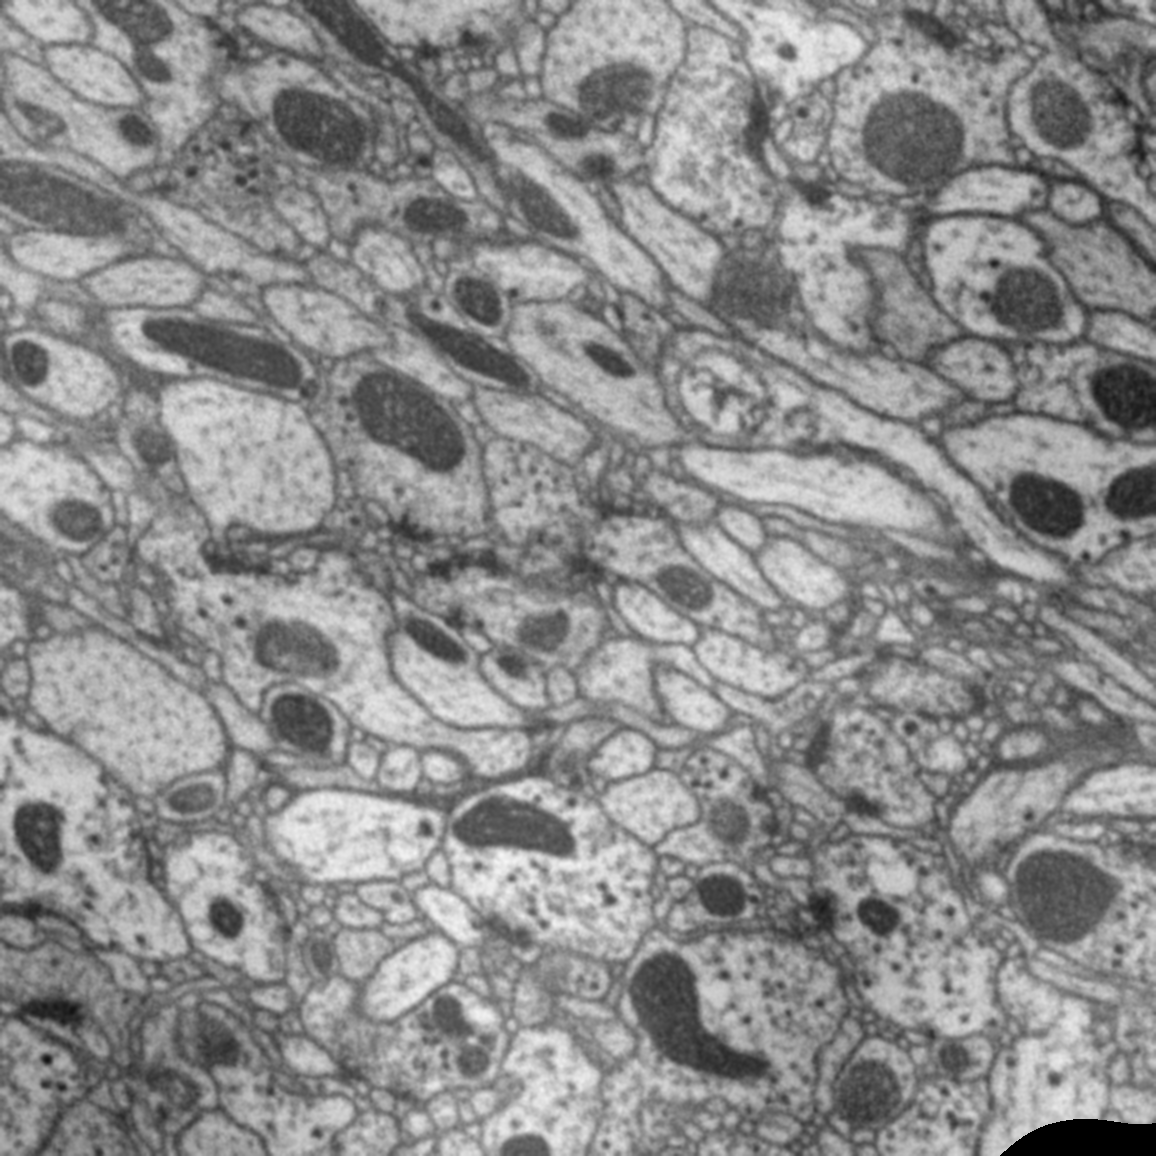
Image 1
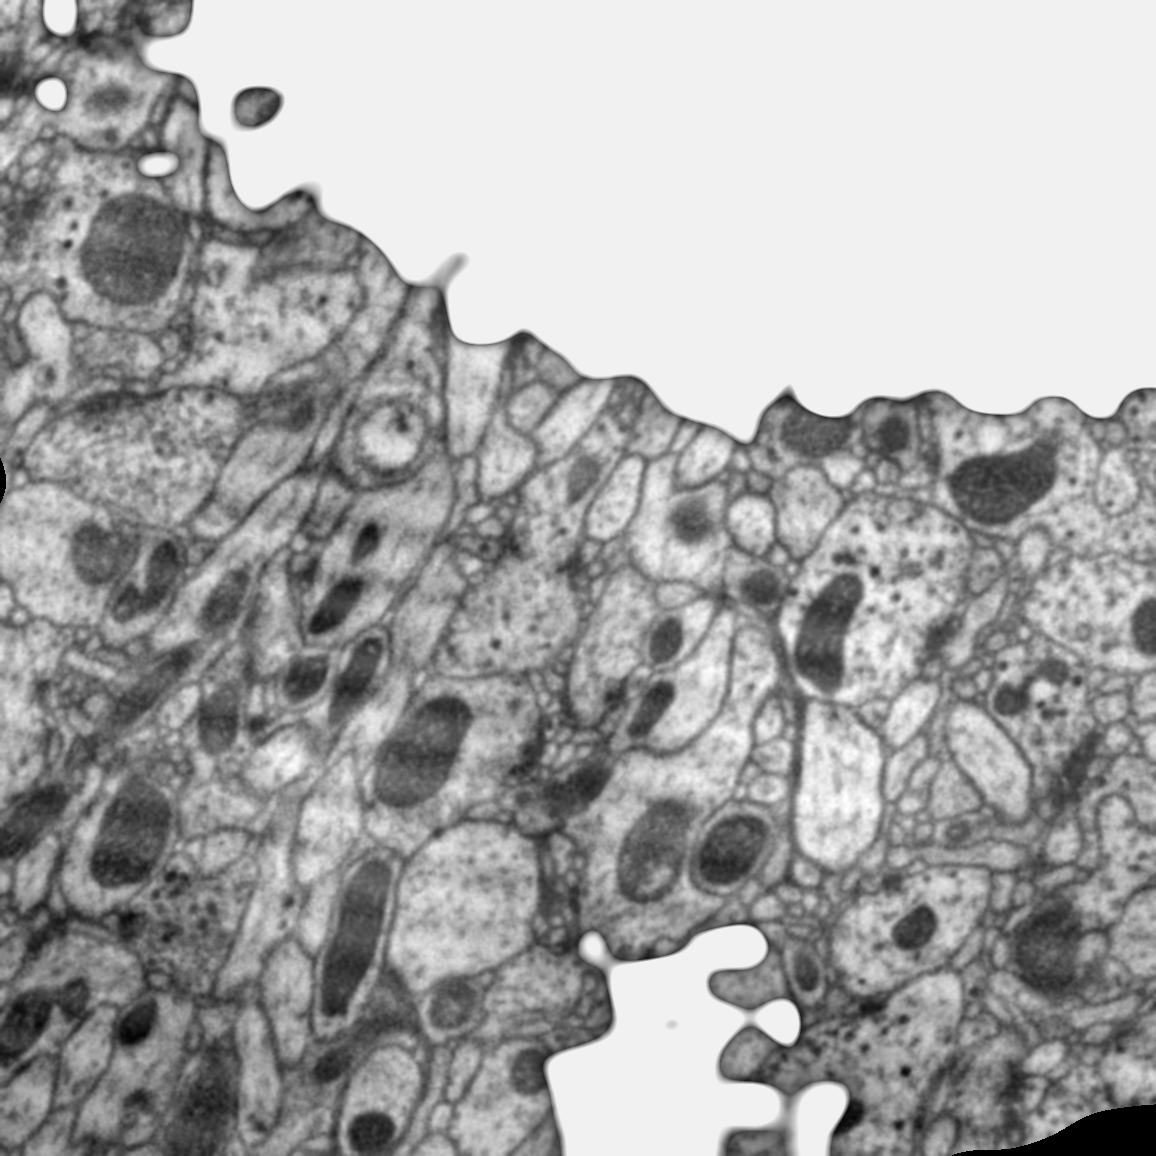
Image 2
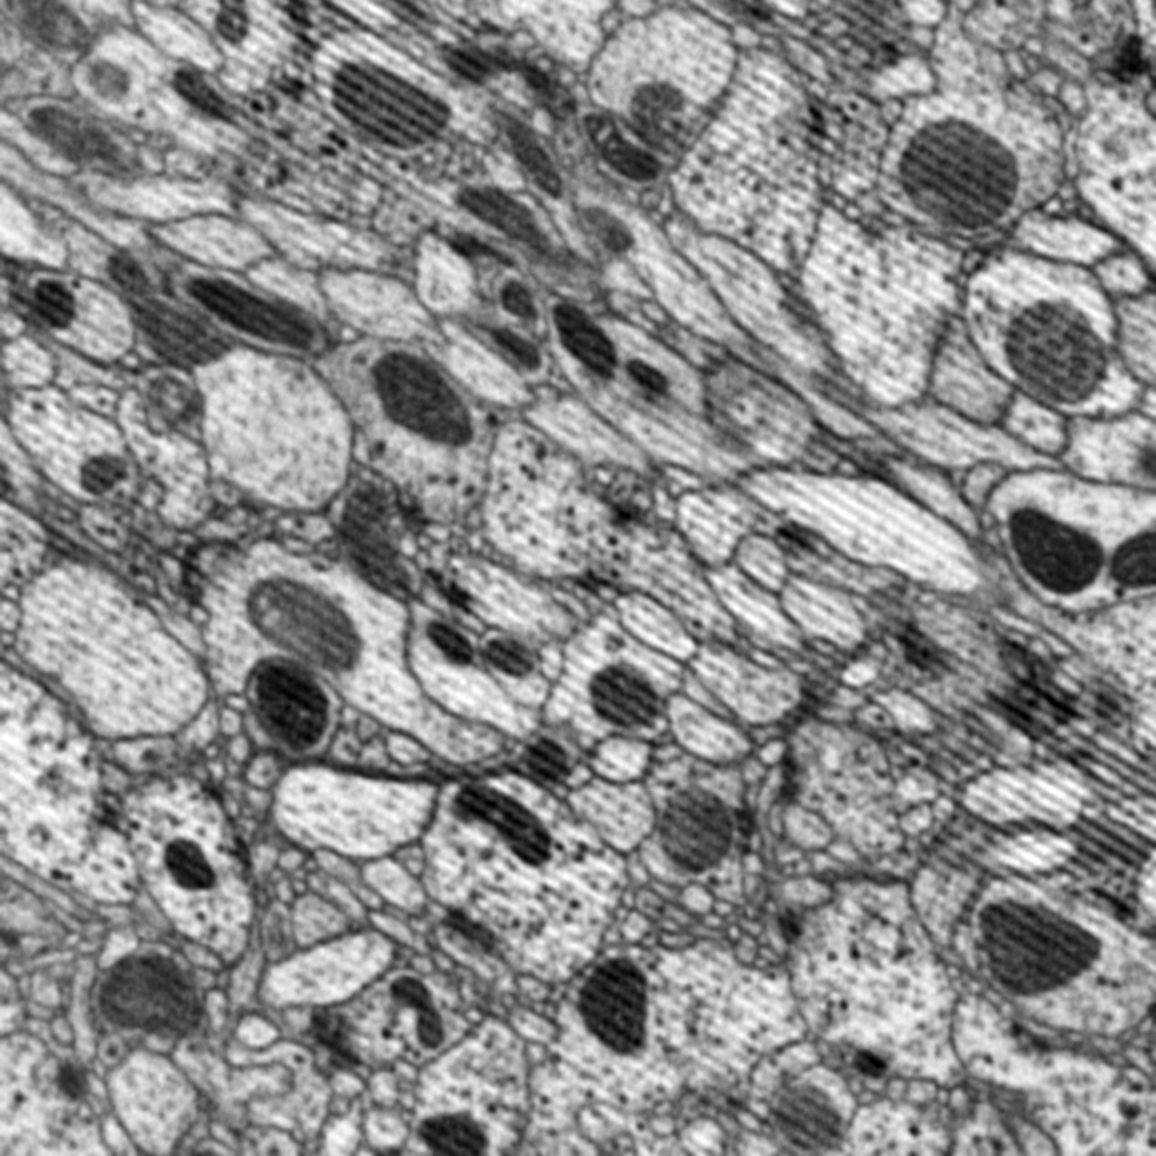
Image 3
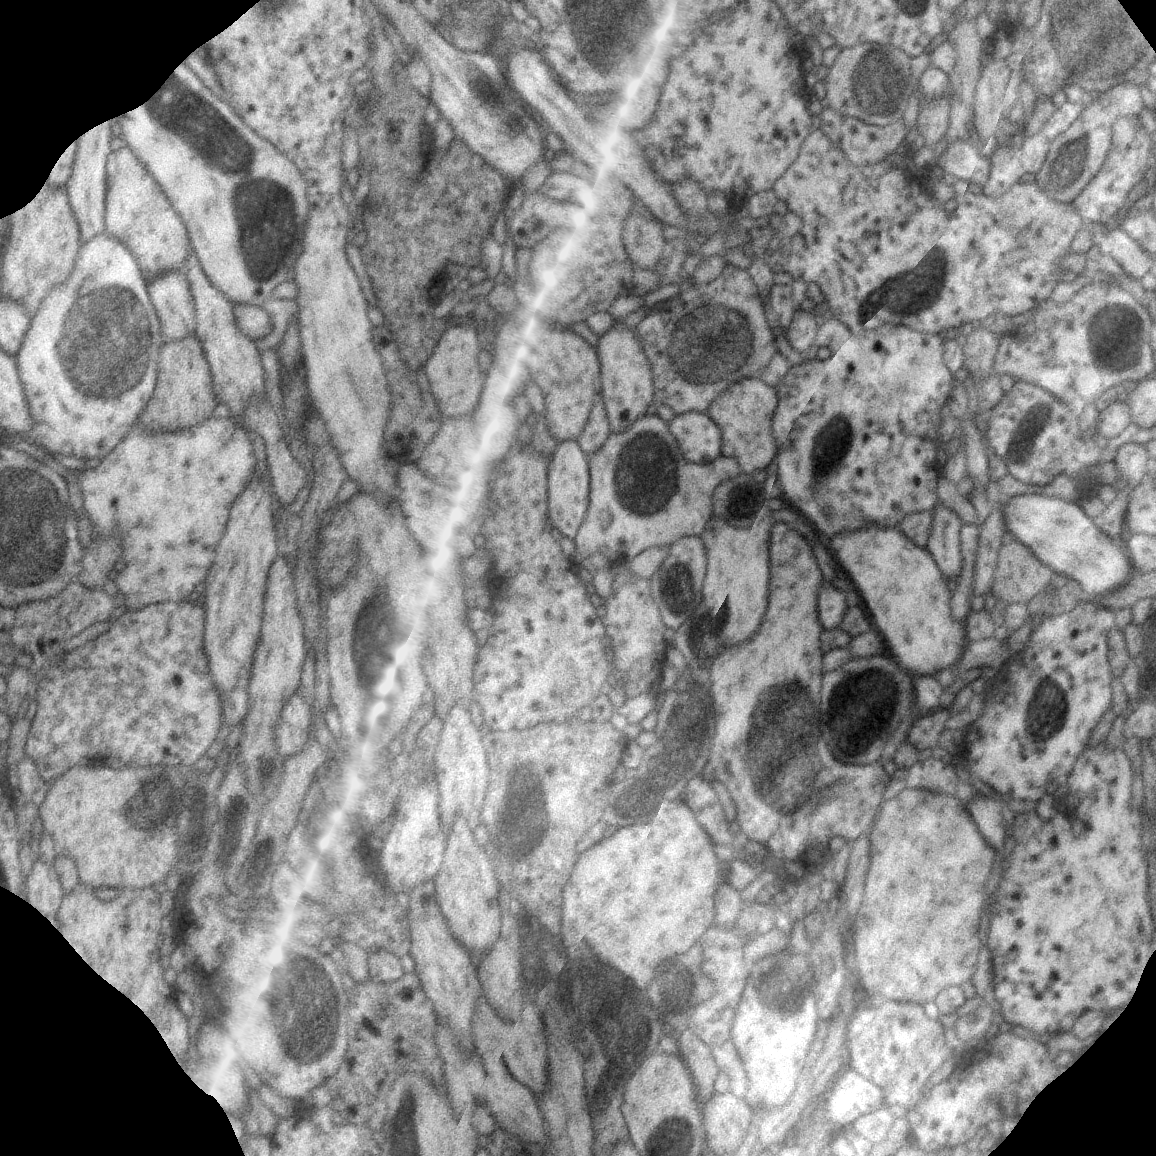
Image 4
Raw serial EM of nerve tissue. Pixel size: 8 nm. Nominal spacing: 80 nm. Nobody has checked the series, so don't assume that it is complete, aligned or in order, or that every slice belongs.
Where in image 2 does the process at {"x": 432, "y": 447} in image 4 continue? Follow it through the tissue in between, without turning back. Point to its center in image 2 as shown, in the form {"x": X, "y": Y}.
{"x": 527, "y": 407}

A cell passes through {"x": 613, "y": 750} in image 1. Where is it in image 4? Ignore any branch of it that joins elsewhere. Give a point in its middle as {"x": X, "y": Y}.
{"x": 698, "y": 437}

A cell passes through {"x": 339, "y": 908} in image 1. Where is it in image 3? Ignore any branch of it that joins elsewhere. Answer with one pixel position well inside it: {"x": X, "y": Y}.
{"x": 334, "y": 890}

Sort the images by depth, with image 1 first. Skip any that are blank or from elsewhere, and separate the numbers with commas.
1, 2, 3, 4

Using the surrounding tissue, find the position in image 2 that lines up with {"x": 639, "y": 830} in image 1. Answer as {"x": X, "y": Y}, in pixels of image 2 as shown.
{"x": 829, "y": 514}

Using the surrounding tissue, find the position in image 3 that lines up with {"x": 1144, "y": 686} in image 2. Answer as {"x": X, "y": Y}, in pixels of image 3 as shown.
{"x": 401, "y": 1126}

